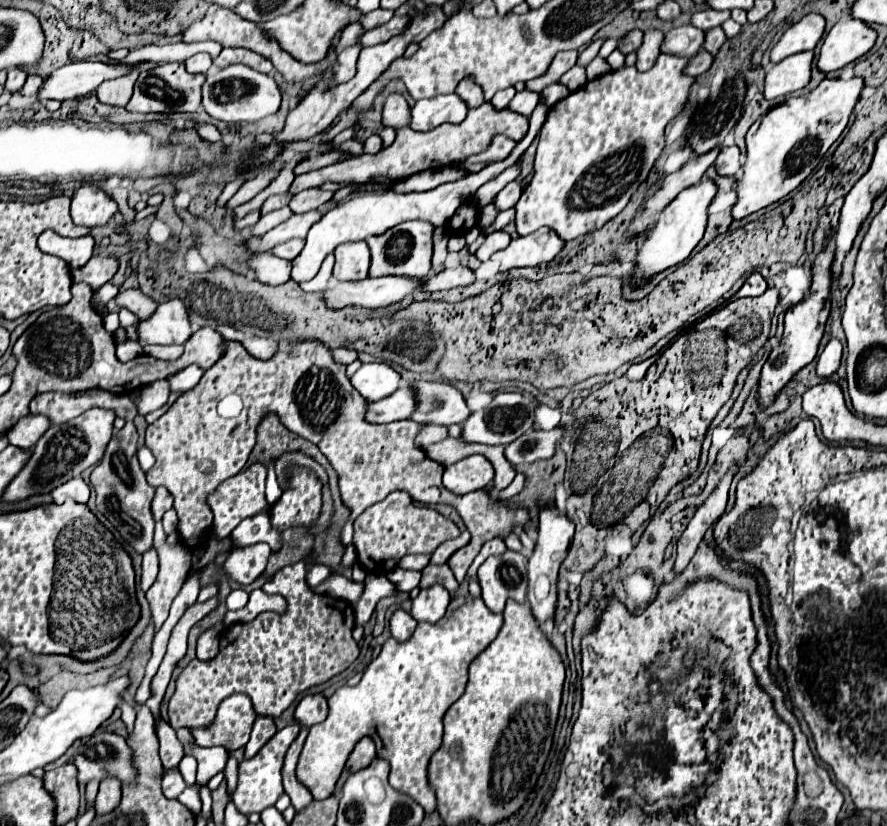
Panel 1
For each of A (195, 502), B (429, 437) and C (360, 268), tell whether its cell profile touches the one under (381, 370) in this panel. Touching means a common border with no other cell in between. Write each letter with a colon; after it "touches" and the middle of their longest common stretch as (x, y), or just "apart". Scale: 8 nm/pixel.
A: touches (356, 391)
B: apart
C: apart

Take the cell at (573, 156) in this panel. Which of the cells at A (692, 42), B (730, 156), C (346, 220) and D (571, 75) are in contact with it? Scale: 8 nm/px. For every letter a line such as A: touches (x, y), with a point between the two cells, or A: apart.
A: touches (674, 55)
B: apart
C: touches (545, 120)
D: touches (580, 87)

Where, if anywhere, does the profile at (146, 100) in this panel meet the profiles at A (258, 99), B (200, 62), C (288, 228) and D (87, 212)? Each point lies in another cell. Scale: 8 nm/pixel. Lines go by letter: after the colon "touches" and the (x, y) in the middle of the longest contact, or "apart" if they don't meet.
A: touches (200, 92)
B: touches (191, 73)
C: apart
D: apart

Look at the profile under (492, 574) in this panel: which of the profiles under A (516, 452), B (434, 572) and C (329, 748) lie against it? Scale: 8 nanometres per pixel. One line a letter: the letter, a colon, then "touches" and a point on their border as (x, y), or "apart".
A: apart
B: apart
C: touches (488, 607)

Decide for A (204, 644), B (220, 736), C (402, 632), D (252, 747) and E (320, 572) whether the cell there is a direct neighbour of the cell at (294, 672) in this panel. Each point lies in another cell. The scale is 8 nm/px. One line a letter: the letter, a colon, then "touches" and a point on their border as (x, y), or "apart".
A: touches (218, 649)
B: touches (222, 701)
C: apart
D: touches (266, 715)
E: touches (305, 576)

